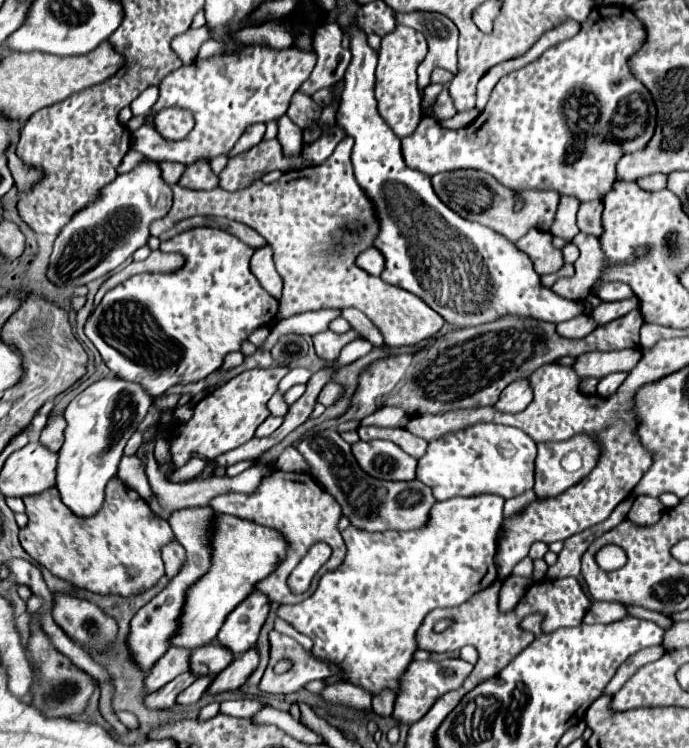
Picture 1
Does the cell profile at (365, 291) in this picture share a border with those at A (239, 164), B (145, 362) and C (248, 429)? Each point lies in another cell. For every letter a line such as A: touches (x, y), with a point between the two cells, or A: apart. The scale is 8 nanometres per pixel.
A: touches (237, 189)
B: touches (278, 308)
C: apart

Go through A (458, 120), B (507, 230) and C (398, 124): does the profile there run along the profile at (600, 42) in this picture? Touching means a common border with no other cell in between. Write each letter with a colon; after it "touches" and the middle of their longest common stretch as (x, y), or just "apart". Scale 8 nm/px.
A: touches (459, 127)
B: touches (499, 181)
C: touches (414, 130)

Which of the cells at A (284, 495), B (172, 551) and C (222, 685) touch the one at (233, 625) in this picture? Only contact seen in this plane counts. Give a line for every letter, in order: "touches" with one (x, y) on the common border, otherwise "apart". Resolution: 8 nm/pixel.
A: touches (263, 594)
B: apart
C: touches (245, 651)

